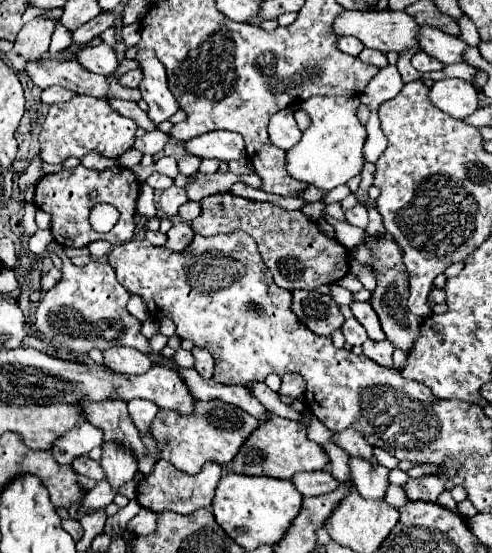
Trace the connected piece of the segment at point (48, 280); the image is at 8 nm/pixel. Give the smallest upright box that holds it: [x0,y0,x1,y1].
[41,268,61,290]

